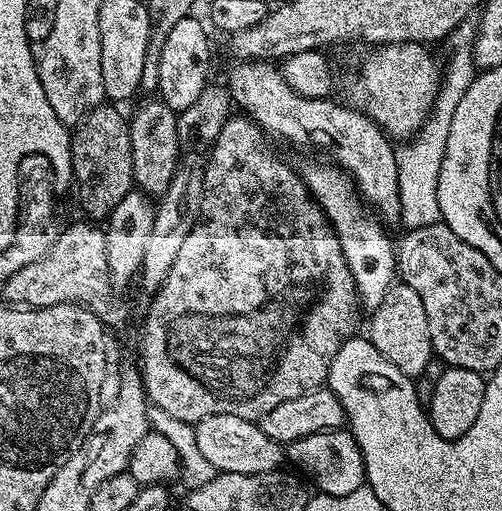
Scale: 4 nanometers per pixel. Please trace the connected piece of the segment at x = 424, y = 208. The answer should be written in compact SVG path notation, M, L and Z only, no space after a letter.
M467 23L456 26L445 40L449 57L445 59L443 78L437 99L433 103L431 113L425 119L425 125L408 140L407 145L396 148L397 168L399 169L399 197L401 198L400 222L408 229L431 225L441 219L439 209L439 169L443 165L443 153L447 145L447 133L451 133L451 117L455 117L455 109L459 101L463 101L463 93L471 89L474 79L479 74L477 62L474 61L474 41L476 32Z

